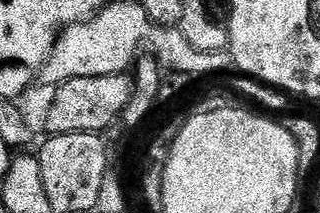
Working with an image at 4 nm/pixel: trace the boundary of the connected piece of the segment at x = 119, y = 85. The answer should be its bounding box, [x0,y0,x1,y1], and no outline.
[45,74,133,136]

